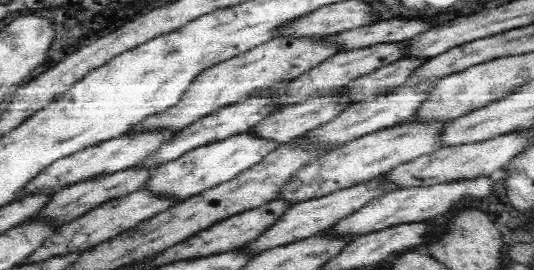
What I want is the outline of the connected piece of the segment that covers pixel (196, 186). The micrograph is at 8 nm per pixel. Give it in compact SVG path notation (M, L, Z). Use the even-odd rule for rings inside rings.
M243 133L229 138L212 142L179 156L171 162L157 166L149 174L144 190L153 193L153 196L165 197L165 200L177 201L188 199L194 194L212 189L214 186L227 182L241 172L260 164L269 153L279 148L279 143L271 139L261 139L252 134Z

